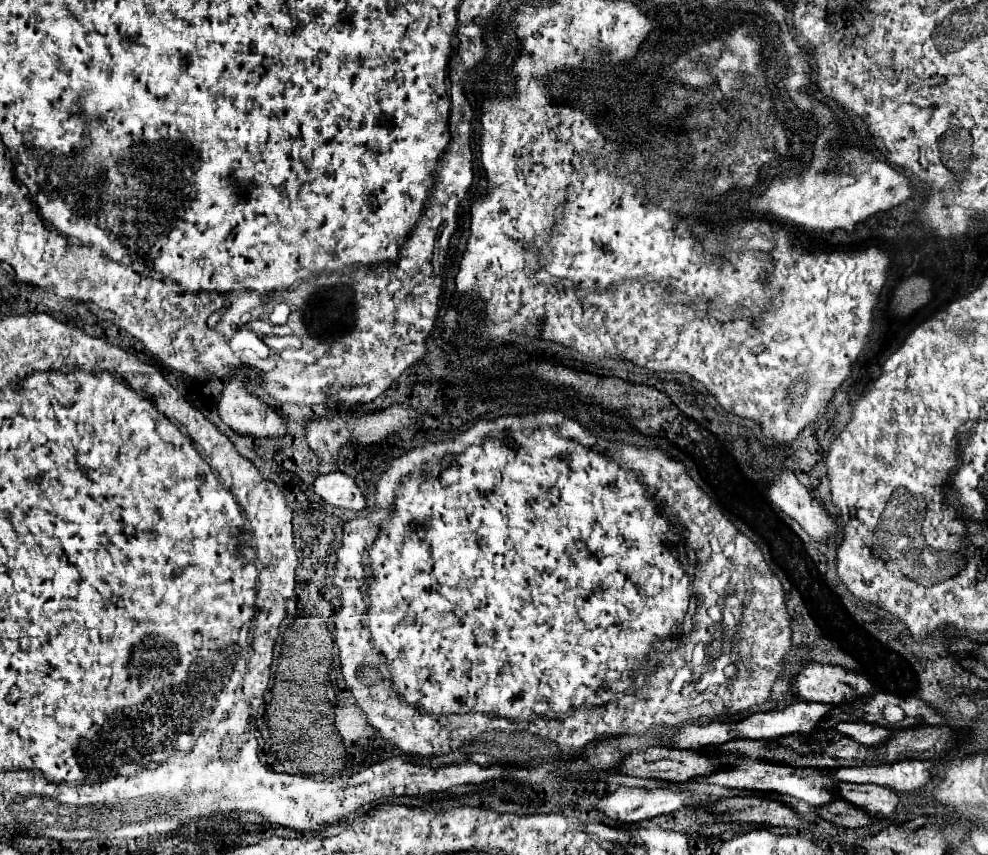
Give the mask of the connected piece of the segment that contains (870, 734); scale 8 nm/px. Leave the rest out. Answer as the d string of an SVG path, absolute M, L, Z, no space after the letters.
M840 722L836 724L836 730L840 734L846 734L854 740L858 740L860 744L882 744L884 740L888 740L890 730L882 728L878 724L866 724L866 722Z

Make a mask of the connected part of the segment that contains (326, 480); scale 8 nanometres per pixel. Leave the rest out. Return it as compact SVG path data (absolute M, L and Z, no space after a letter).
M330 472L320 474L314 482L314 492L328 502L330 506L348 508L348 510L364 510L366 498L354 478L350 478L344 472Z

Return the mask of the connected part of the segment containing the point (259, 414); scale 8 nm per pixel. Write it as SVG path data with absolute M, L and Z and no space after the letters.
M234 376L226 384L218 401L218 414L234 432L252 438L276 438L286 430L286 422L248 392L242 376Z

